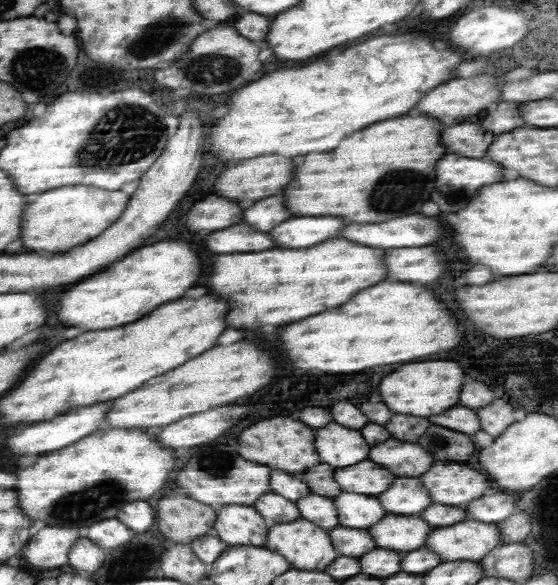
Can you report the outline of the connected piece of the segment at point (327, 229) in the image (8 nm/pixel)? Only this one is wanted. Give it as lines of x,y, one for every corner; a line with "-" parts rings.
291,217
271,231
271,239
275,247
307,249
337,237
339,227
345,227
345,221
337,217

